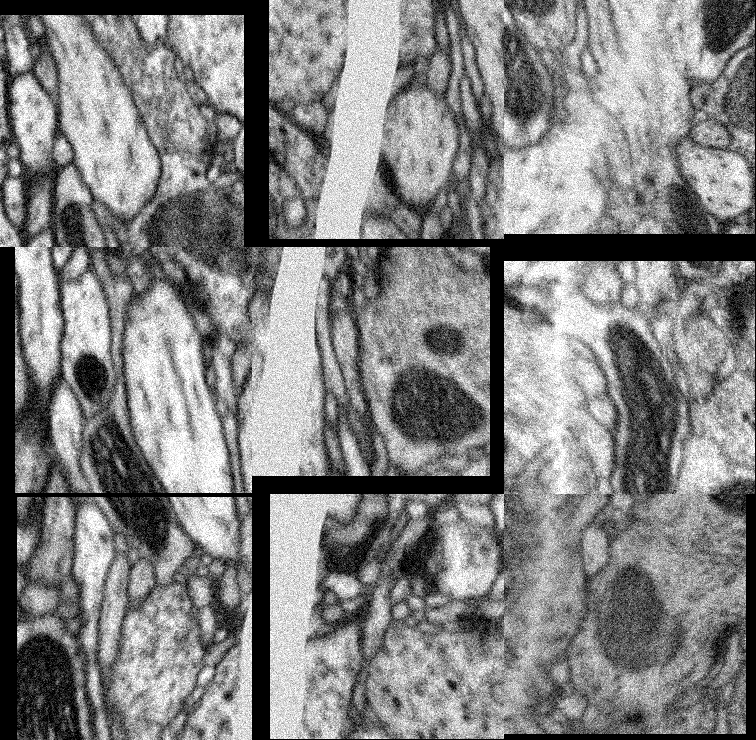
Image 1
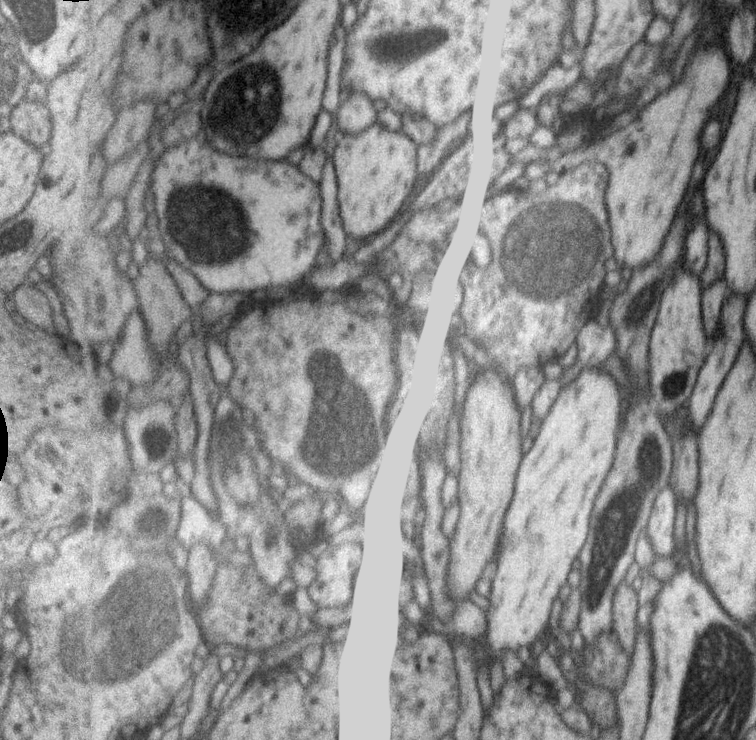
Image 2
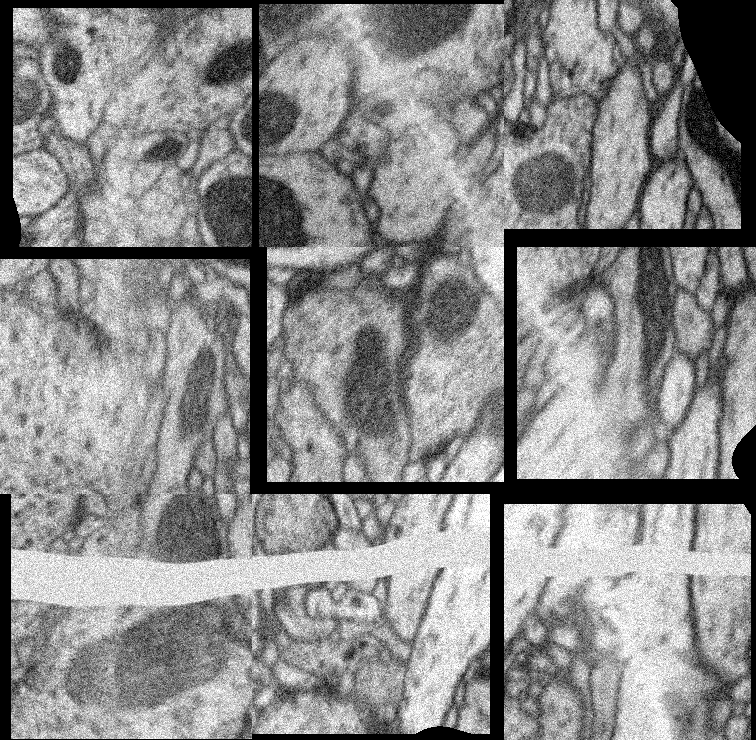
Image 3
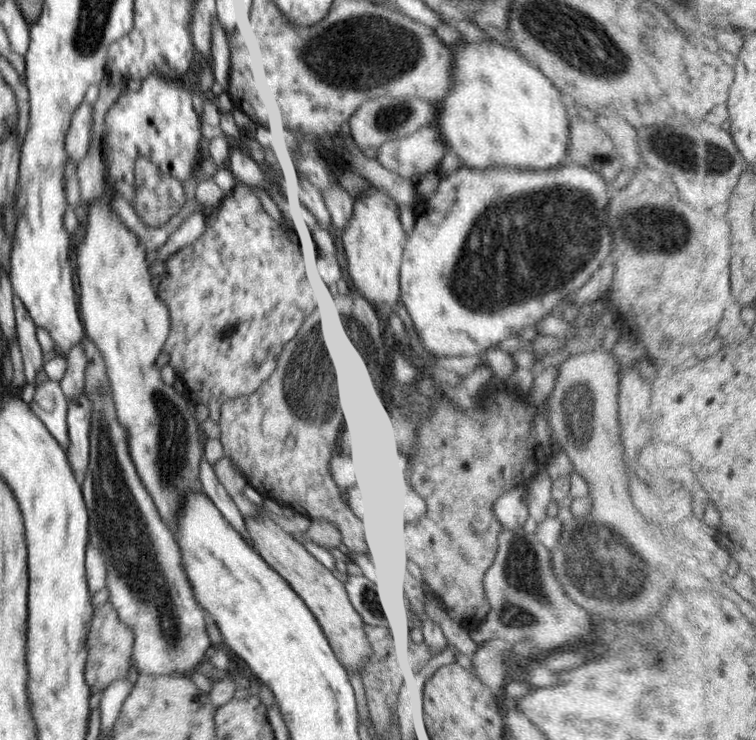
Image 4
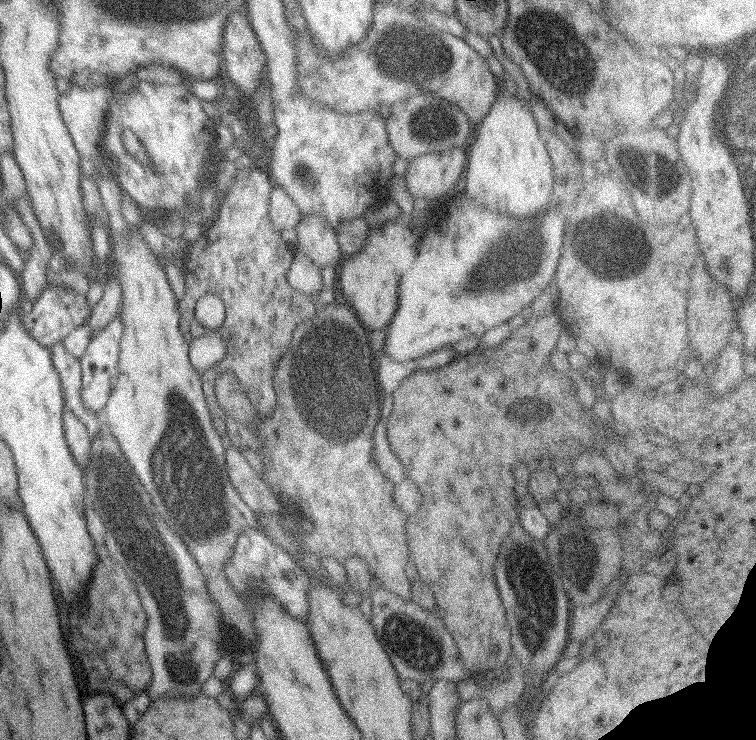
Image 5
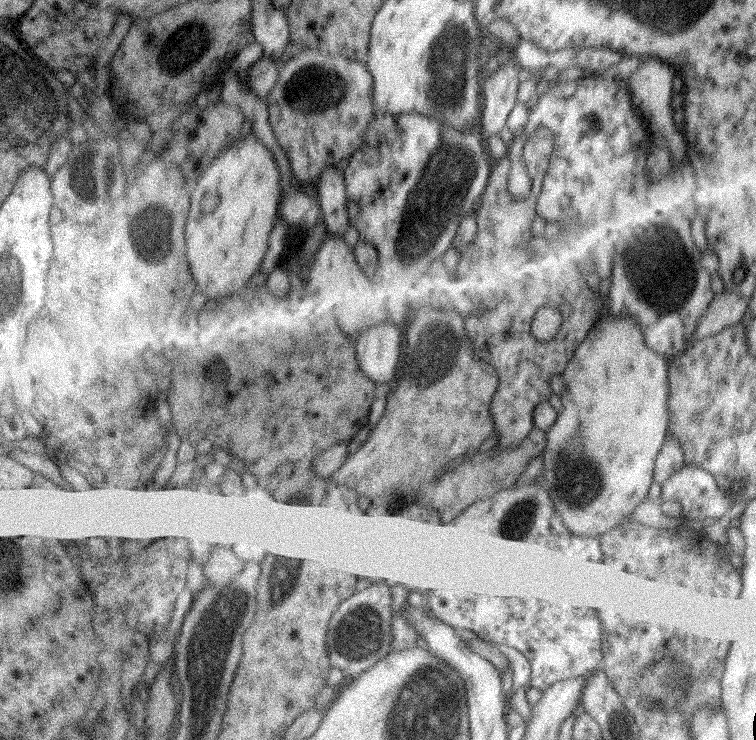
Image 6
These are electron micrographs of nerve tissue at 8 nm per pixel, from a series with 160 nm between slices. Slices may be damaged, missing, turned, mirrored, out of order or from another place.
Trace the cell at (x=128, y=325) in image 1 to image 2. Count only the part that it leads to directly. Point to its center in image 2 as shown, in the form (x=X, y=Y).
(x=548, y=523)

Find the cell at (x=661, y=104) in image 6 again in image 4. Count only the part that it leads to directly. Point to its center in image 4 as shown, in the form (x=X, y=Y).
(x=78, y=135)

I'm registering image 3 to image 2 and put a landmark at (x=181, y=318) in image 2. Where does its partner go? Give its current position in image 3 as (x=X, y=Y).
(x=205, y=299)

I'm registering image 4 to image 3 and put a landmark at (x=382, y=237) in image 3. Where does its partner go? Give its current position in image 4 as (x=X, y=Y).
(x=399, y=271)

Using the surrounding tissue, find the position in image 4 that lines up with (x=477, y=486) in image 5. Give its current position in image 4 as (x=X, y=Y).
(x=490, y=511)

